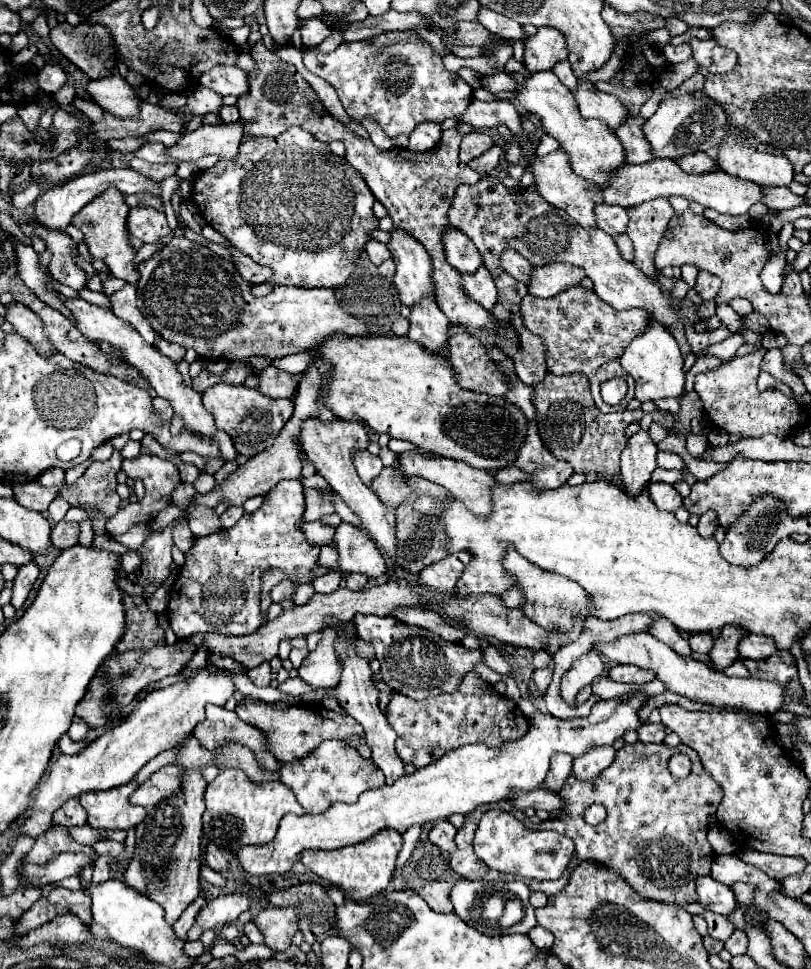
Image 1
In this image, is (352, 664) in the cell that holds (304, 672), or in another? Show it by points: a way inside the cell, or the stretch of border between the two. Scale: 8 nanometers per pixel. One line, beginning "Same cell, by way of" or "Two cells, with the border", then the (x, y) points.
Two cells, with the border (332, 689), (336, 688), (337, 684), (341, 681), (341, 664), (338, 663), (334, 647), (335, 640), (337, 639)

